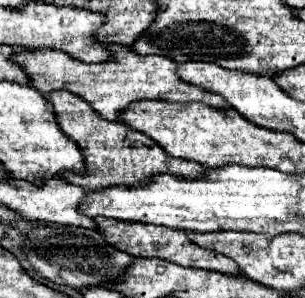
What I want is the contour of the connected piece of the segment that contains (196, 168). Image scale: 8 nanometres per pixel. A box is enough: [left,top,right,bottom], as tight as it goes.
[48,90,206,192]

